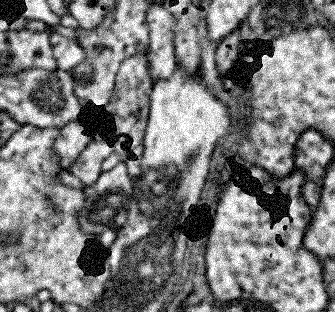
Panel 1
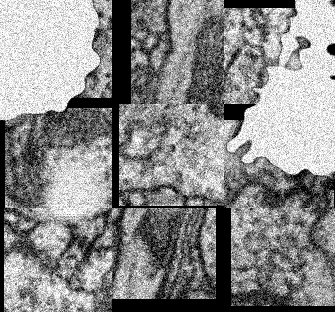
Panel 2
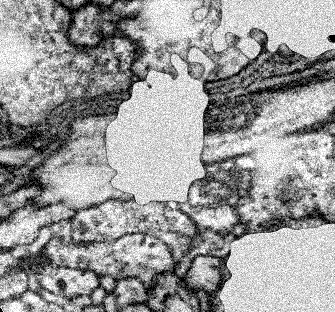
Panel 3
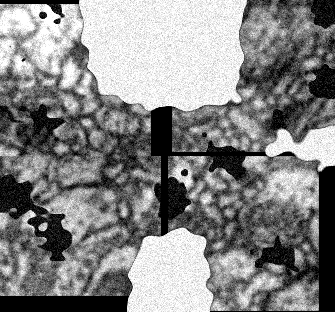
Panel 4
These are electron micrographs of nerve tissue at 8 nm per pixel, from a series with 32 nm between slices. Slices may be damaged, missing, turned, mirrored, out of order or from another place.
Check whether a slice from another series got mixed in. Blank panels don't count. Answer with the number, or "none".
4

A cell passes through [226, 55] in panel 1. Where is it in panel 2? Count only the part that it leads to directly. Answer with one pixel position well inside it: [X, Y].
[21, 133]

